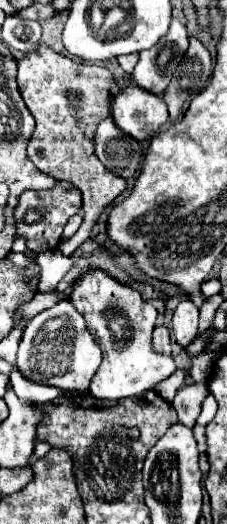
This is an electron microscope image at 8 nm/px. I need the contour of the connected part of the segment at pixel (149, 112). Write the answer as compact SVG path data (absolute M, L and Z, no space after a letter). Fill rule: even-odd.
M135 84L113 96L111 114L115 124L139 142L157 134L157 130L169 120L163 98L153 96L151 92L141 92Z

